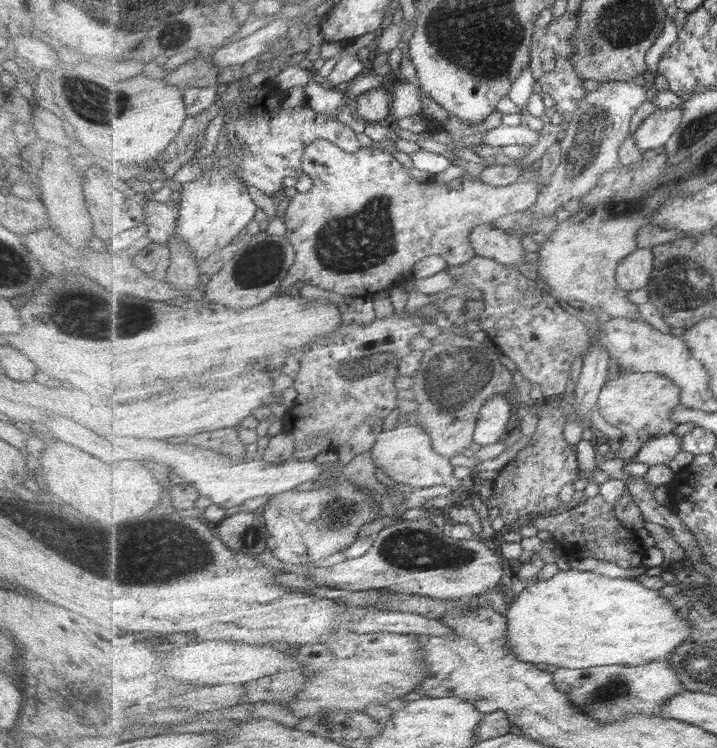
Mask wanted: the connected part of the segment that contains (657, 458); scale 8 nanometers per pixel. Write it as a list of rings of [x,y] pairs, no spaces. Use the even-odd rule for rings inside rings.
[[[670,433],[666,436],[650,439],[634,460],[650,466],[656,466],[656,464],[668,465],[680,456],[682,451],[684,451],[684,438]]]

